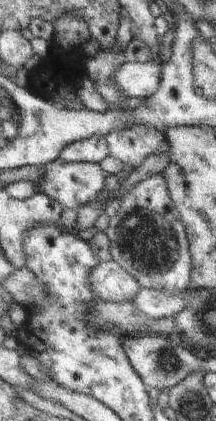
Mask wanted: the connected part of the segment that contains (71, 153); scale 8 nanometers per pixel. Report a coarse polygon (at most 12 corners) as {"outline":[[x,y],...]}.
{"outline":[[105,135],[68,145],[58,159],[100,164],[111,149]]}

